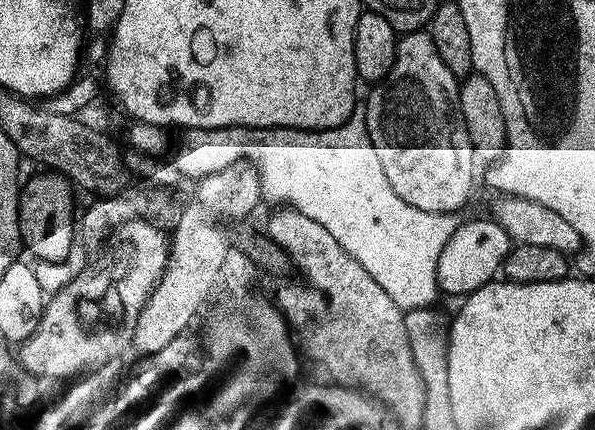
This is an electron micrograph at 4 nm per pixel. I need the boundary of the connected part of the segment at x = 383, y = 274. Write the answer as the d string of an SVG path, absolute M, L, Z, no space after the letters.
M363 109L353 110L352 117L332 130L290 130L276 132L271 136L260 136L257 142L243 142L236 138L237 131L188 130L184 143L176 150L176 170L191 180L199 180L214 172L222 172L236 162L249 161L260 174L260 197L265 203L280 202L285 207L298 211L302 216L314 220L342 249L366 270L372 279L394 300L399 310L409 311L428 308L438 298L436 273L442 248L446 240L454 236L458 225L456 214L427 214L399 198L378 164L378 152L370 144L368 129L364 123Z

